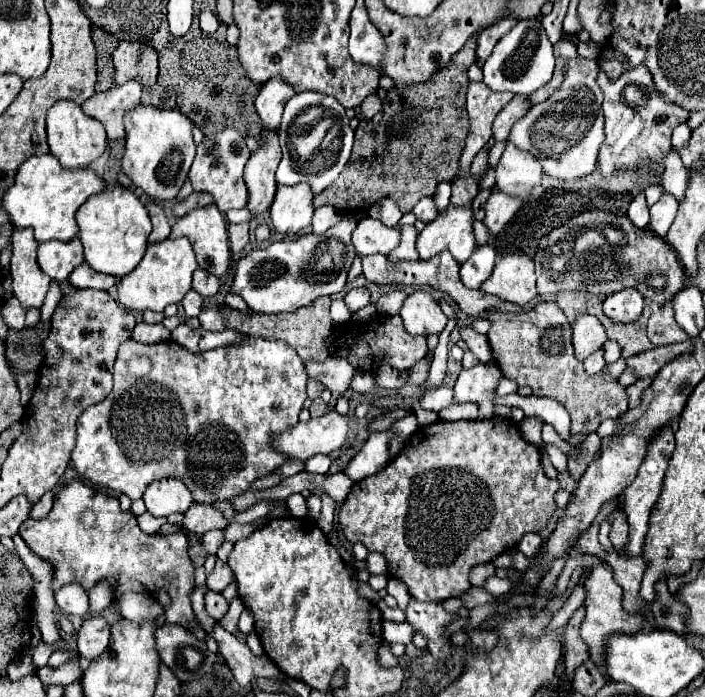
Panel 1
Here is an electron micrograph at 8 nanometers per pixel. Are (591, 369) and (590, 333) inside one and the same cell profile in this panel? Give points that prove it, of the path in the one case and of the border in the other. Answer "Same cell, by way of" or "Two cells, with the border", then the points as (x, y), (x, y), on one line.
Two cells, with the border (583, 363), (591, 354), (593, 354), (593, 352), (596, 352), (597, 350), (600, 350), (603, 347)

